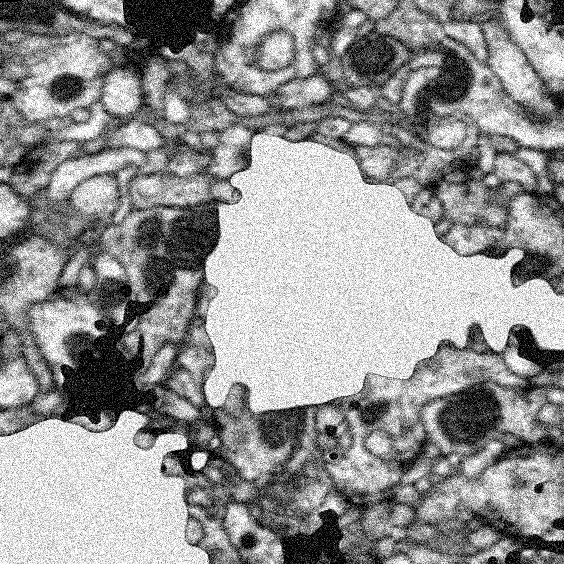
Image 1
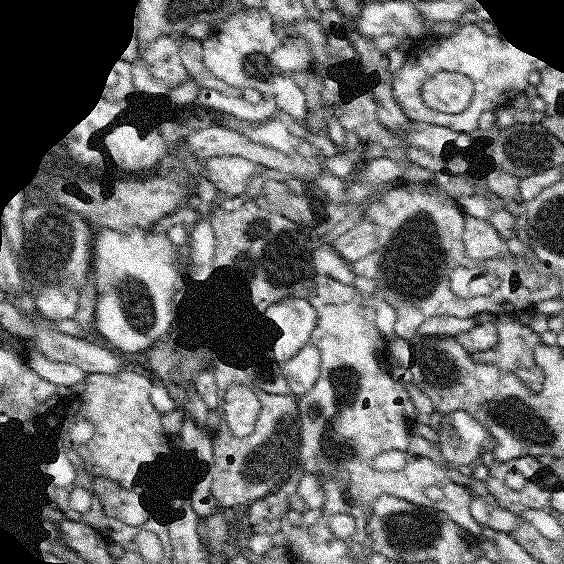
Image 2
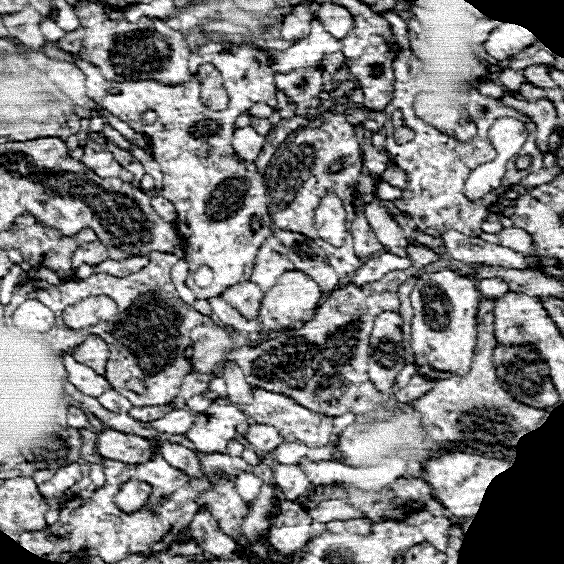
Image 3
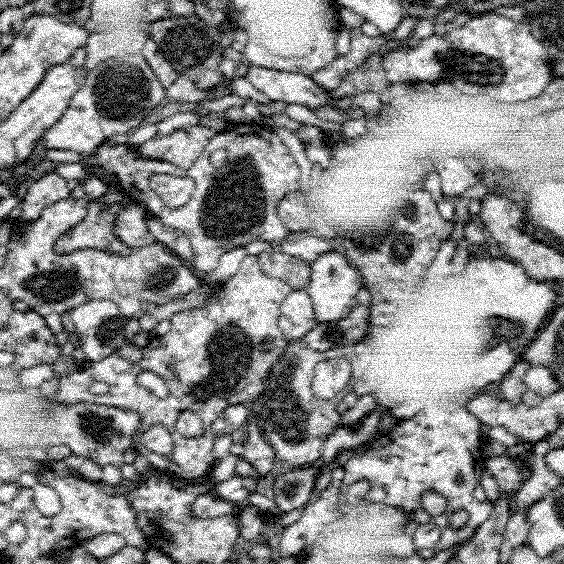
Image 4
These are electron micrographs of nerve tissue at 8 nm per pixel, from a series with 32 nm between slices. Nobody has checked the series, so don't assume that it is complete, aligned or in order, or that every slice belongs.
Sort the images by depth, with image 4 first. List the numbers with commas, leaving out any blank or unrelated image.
4, 2, 1, 3

